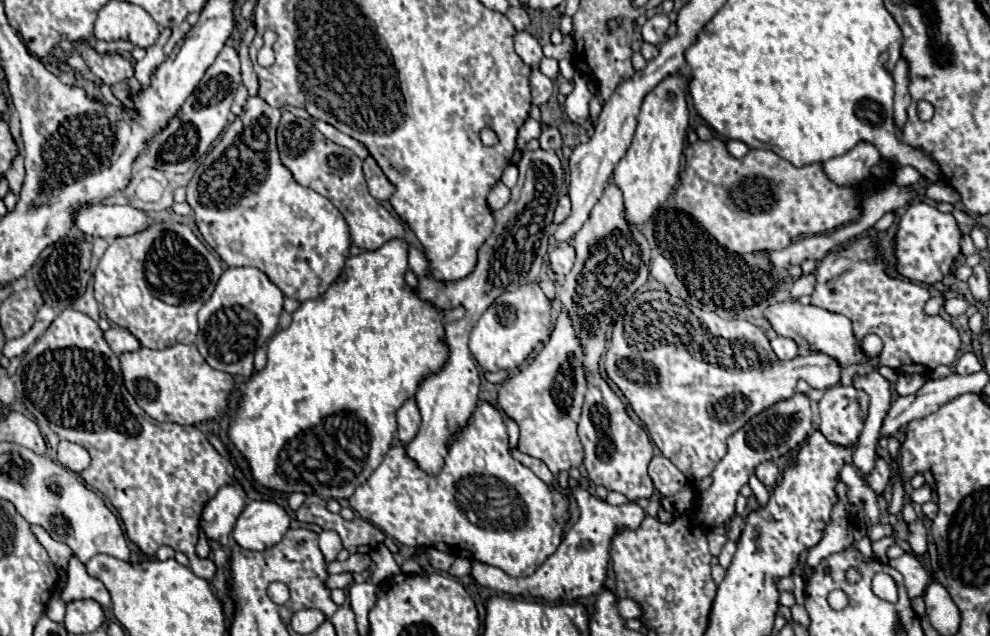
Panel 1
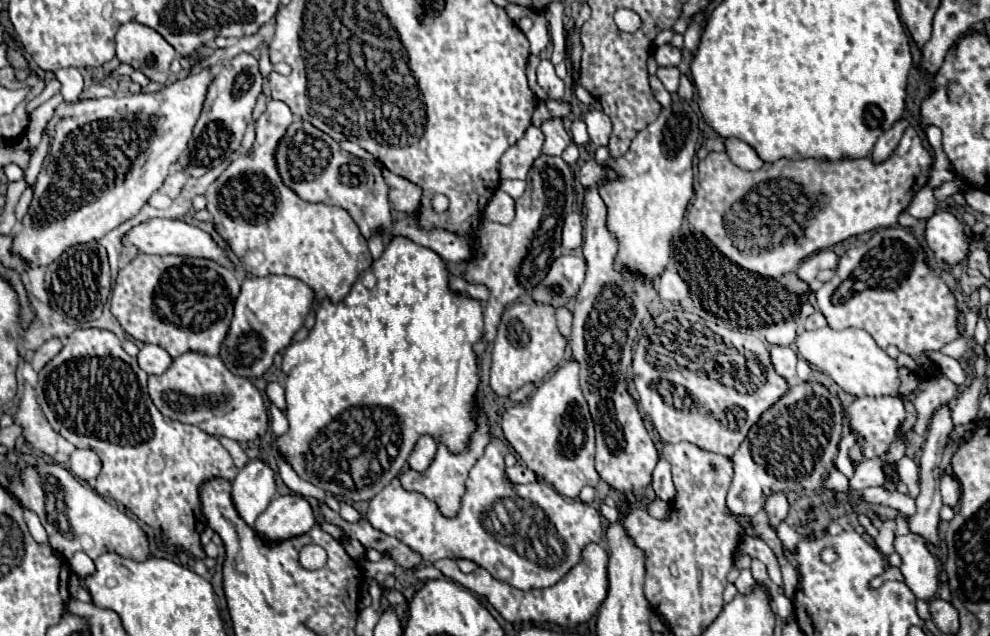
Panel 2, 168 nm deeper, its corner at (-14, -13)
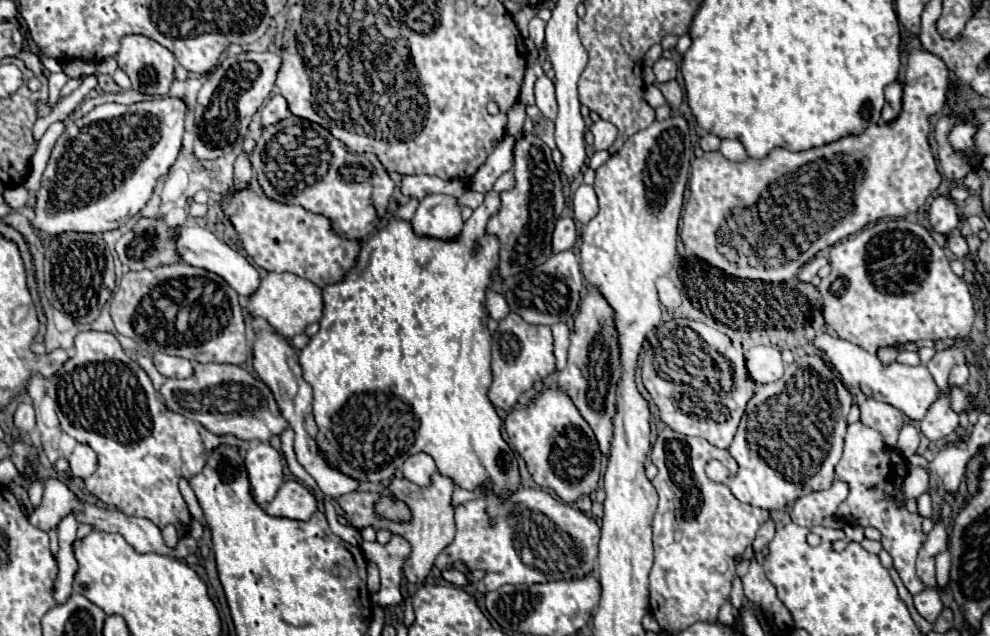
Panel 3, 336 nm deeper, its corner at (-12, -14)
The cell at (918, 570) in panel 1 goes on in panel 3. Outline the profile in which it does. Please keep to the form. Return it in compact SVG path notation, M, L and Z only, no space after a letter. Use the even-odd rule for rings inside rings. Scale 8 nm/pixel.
M862 422L848 424L846 438L844 438L844 452L838 466L834 468L834 480L840 478L840 482L846 482L850 486L850 494L838 510L838 518L842 516L844 520L852 520L854 524L860 524L862 528L874 526L882 532L884 550L892 556L894 568L902 584L914 596L926 588L916 576L916 568L914 568L916 554L922 542L926 540L926 534L922 532L922 516L910 514L902 506L902 500L904 500L902 488L904 488L906 474L908 474L906 458L900 452L888 448L880 432L864 426ZM896 462L900 462L900 468L896 466ZM894 478L902 478L902 486Z

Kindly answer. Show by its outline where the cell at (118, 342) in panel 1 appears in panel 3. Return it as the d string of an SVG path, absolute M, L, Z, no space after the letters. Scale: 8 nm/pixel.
M154 352L152 358L154 358L158 372L164 374L166 378L188 378L190 374L194 374L194 362L190 362L186 358L168 356L162 352Z

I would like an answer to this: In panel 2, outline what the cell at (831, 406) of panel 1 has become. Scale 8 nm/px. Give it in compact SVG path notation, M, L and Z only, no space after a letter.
M910 369L899 370L900 388L898 395L888 397L858 397L854 403L846 409L846 429L858 433L858 443L862 443L862 459L870 459L876 455L882 455L888 445L894 441L902 421L906 419L904 409L904 397L916 389L916 375Z

